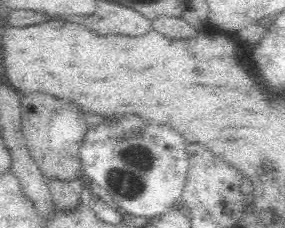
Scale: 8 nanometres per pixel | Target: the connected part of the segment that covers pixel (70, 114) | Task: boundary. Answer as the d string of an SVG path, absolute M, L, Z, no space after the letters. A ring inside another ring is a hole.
M34 90L20 96L22 106L21 129L38 167L44 176L54 176L64 179L72 177L83 178L79 149L85 138L86 122L78 114L78 108L41 90ZM56 112L56 116L54 116Z

